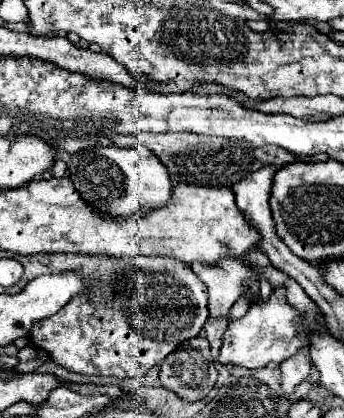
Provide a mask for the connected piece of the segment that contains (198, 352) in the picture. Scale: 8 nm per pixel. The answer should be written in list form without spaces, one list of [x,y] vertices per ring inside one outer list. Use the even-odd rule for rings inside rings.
[[[194,337],[182,343],[160,365],[160,383],[186,401],[204,399],[214,387],[216,377],[218,373],[210,355],[210,345],[202,337]],[[186,359],[190,359],[190,363]]]

